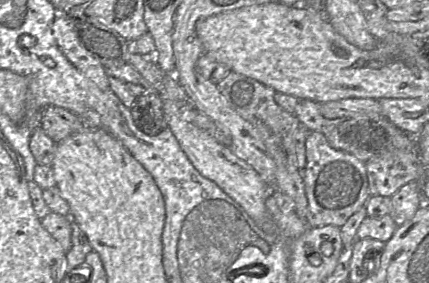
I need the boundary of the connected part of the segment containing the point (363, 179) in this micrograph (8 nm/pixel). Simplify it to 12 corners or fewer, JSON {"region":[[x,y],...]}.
{"region":[[320,132],[302,170],[309,227],[341,228],[368,201],[366,163]]}

